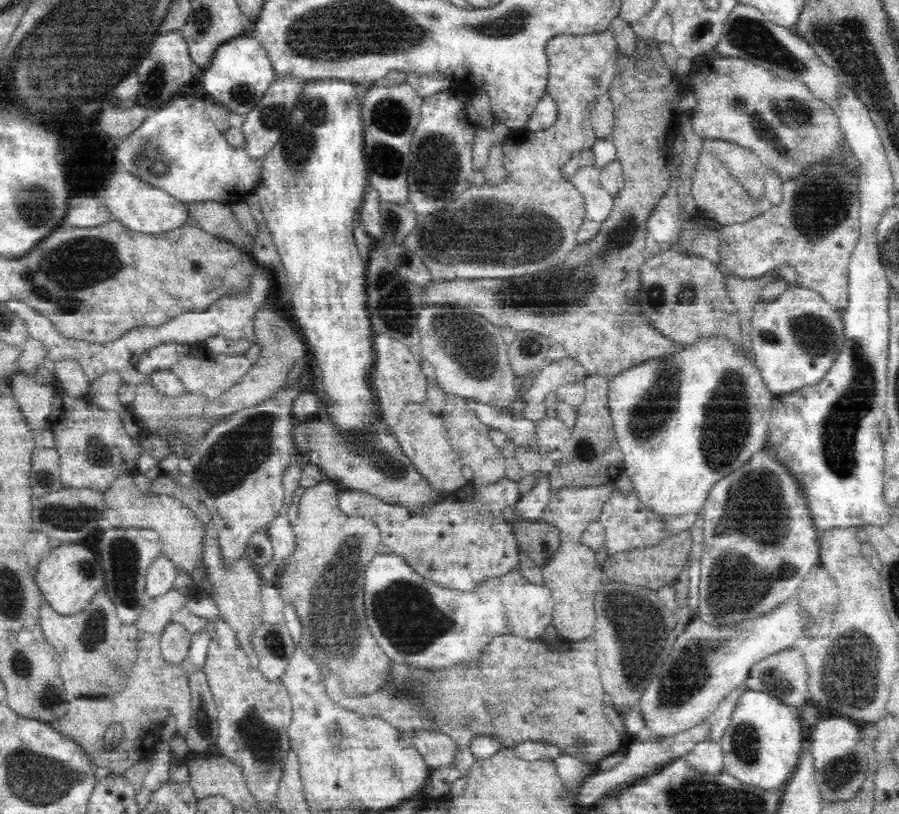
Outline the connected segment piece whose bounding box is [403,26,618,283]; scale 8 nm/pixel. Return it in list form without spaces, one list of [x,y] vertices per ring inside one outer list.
[[[609,26],[582,34],[552,34],[545,43],[544,88],[556,105],[556,118],[544,130],[532,132],[526,128],[514,129],[500,144],[503,148],[503,163],[511,172],[511,181],[497,187],[472,185],[443,211],[431,215],[415,213],[416,226],[403,244],[415,250],[427,262],[436,283],[452,279],[505,279],[535,275],[554,270],[571,257],[579,244],[578,229],[588,218],[584,197],[576,189],[571,177],[565,174],[564,165],[581,150],[592,148],[597,141],[591,121],[590,104],[606,93],[614,80],[617,48]]]

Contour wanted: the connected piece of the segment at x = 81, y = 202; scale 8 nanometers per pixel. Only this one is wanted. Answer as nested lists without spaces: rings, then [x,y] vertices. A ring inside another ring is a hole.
[[[74,196],[69,198],[66,212],[57,228],[90,228],[100,226],[108,220],[106,209],[95,197]]]

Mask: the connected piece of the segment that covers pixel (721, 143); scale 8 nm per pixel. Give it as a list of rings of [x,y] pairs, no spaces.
[[[720,138],[703,139],[703,148],[715,152],[727,162],[739,181],[744,182],[752,193],[760,195],[764,192],[764,174],[768,168],[754,149]]]

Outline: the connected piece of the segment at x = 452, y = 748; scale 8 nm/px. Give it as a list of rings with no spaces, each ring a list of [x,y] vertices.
[[[422,731],[413,739],[430,770],[457,764],[460,748],[447,734]]]

